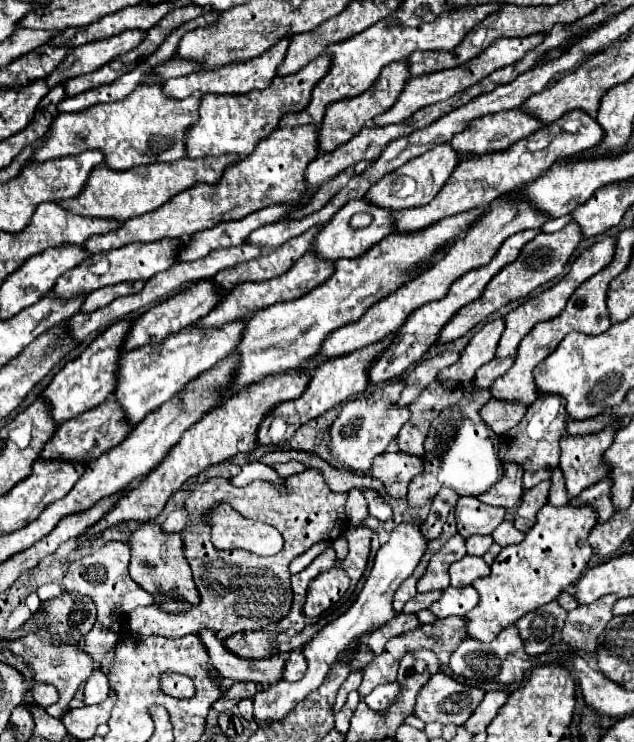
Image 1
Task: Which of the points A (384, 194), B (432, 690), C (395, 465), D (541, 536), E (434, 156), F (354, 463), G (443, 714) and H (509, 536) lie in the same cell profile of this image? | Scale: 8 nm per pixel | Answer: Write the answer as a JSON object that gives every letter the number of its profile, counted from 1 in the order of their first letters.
{"A":1,"B":2,"C":3,"D":4,"E":1,"F":5,"G":2,"H":6}

